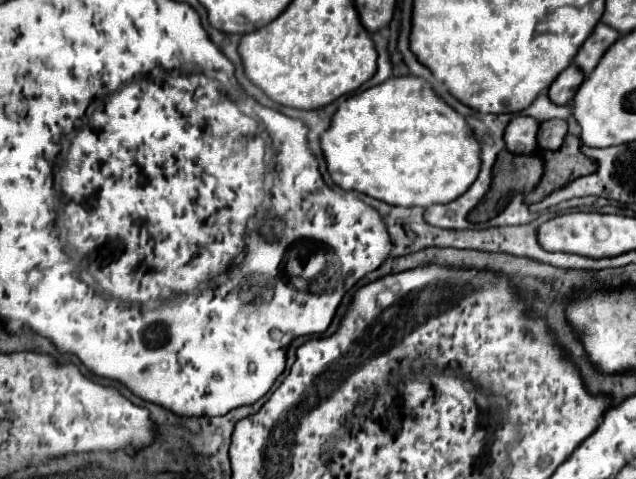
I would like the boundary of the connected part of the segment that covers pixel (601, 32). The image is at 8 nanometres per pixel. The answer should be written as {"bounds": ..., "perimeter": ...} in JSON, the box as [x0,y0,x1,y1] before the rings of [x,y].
{"bounds":[574,22,618,74],"perimeter":[[[598,22],[594,32],[590,34],[590,38],[586,38],[586,42],[580,46],[578,54],[574,56],[574,66],[582,72],[582,74],[590,74],[598,60],[602,58],[602,54],[608,50],[608,46],[612,46],[618,38],[618,32],[612,30],[610,26]]]}

